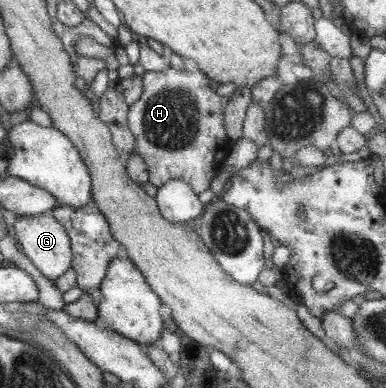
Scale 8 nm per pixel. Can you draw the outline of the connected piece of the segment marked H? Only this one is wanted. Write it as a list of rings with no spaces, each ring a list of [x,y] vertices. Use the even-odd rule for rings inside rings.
[[[169,67],[165,70],[145,71],[142,78],[143,96],[130,105],[128,126],[134,136],[135,151],[148,164],[148,181],[159,188],[165,182],[183,180],[189,183],[195,194],[209,190],[212,188],[217,168],[225,162],[225,158],[228,158],[227,154],[232,152],[229,136],[223,127],[224,109],[231,101],[231,96],[217,96],[209,88],[209,76],[201,70],[191,72]]]

